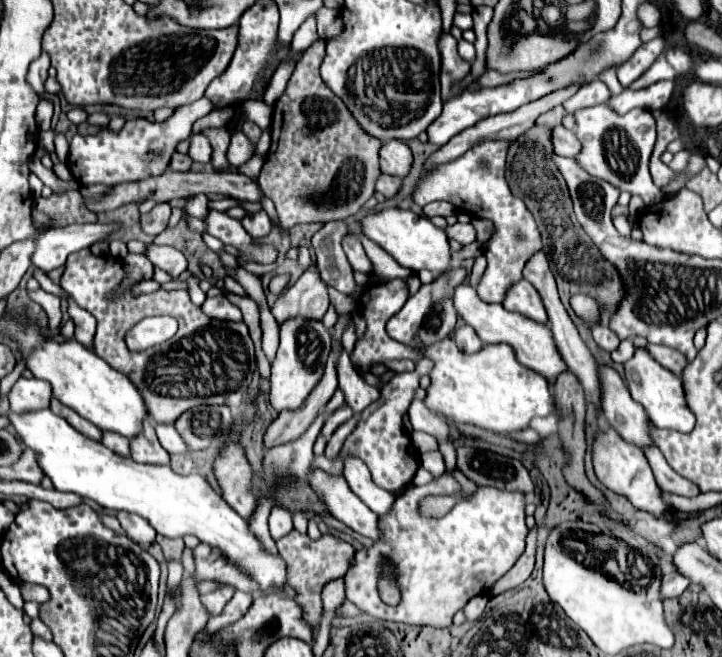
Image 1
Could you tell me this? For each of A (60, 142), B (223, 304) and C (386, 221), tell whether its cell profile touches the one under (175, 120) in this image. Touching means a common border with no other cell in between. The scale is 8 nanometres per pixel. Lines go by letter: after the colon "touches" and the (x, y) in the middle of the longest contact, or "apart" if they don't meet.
A: touches (68, 152)
B: apart
C: apart

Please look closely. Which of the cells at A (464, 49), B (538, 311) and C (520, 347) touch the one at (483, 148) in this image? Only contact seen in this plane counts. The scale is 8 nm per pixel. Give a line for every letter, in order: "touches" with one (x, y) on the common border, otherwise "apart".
A: apart
B: touches (509, 289)
C: touches (484, 299)

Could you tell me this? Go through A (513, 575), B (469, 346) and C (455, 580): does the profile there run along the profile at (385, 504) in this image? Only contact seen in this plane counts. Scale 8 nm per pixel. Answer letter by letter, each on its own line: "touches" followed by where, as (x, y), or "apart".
A: apart
B: apart
C: touches (391, 508)

